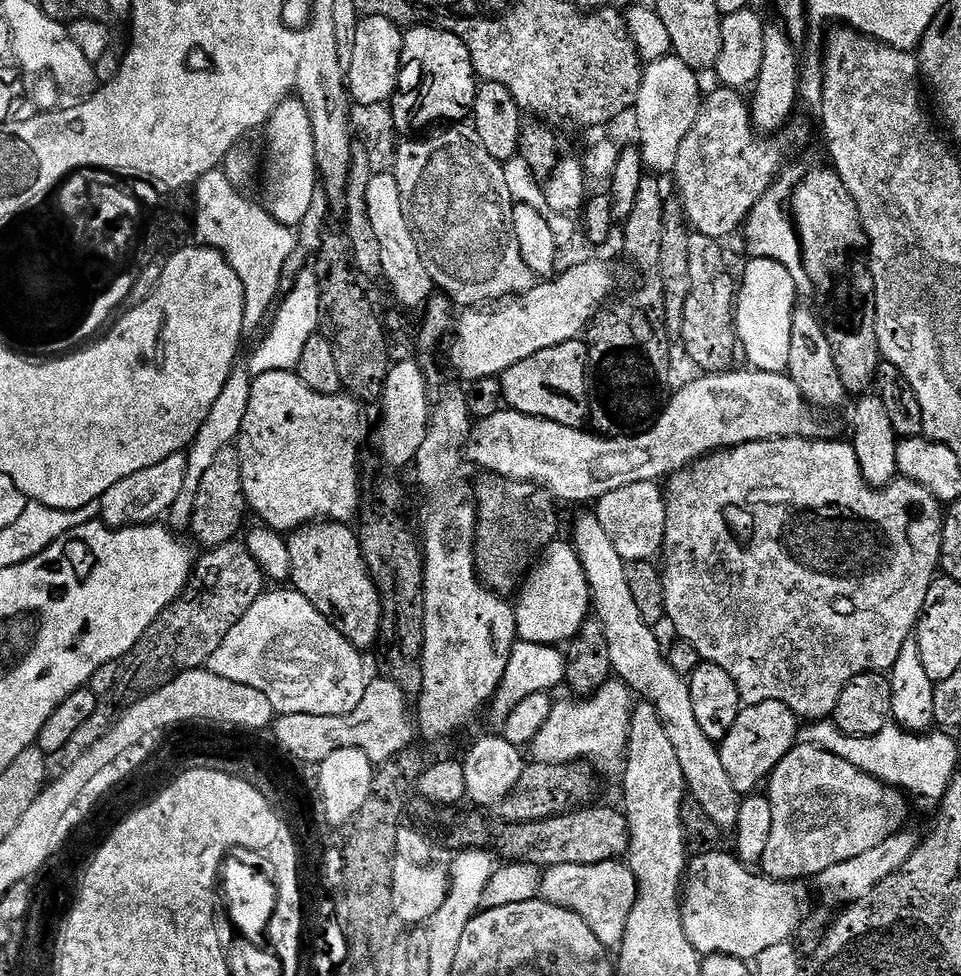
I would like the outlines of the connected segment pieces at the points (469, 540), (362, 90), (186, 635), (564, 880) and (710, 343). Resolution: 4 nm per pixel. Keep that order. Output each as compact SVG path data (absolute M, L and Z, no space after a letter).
M463 387L452 388L449 392L444 392L435 401L432 416L428 420L428 429L426 430L426 440L422 442L422 447L418 449L418 454L414 461L414 469L416 468L416 480L424 487L424 492L428 495L428 505L424 508L424 536L422 532L422 551L424 554L424 661L422 662L422 692L418 697L418 703L414 708L414 720L418 725L418 732L425 736L425 741L433 742L445 738L452 738L459 728L464 728L476 716L476 711L480 707L487 705L495 696L500 688L502 678L506 674L506 666L510 662L510 654L512 647L518 643L516 634L516 610L515 607L507 599L501 598L487 588L481 580L480 575L476 572L476 522L478 519L478 508L475 503L470 502L470 488L460 481L460 460L462 464L462 449L465 447L468 433L472 431L474 421L468 407L466 406L466 391Z
M366 16L360 20L358 30L354 34L352 53L346 61L346 87L351 103L372 106L375 103L388 104L395 96L400 82L400 59L404 49L404 32L401 25L390 22L381 16Z
M247 543L223 544L205 551L203 554L205 556L201 560L199 557L195 561L183 594L170 607L162 610L162 614L158 614L158 618L148 627L146 634L142 634L142 638L124 657L120 664L120 674L116 678L116 685L112 687L112 693L107 698L101 699L100 705L94 710L94 715L69 738L62 750L54 750L54 754L48 756L48 774L52 780L62 778L62 774L66 774L66 770L70 770L70 766L74 766L74 762L78 762L78 758L82 758L82 754L86 754L86 750L90 750L90 746L94 746L94 742L98 742L106 734L110 734L110 730L116 725L123 709L134 706L142 698L149 696L151 692L156 692L162 686L169 684L174 678L187 672L193 672L196 668L204 668L209 658L214 654L214 650L218 650L218 646L222 646L222 638L226 638L226 634L230 634L230 630L234 630L234 626L240 621L242 614L246 614L246 610L250 610L250 606L254 606L256 599L264 595L266 577L264 571L258 566L258 562L250 554Z
M607 860L594 866L554 866L543 869L543 874L539 899L578 914L598 934L598 942L610 950L619 949L636 901L636 879L627 863Z
M692 234L689 238L690 286L683 302L684 325L680 336L684 339L684 352L700 367L701 373L726 372L733 367L738 356L738 337L734 319L736 288L734 276L728 273L724 252L715 239Z

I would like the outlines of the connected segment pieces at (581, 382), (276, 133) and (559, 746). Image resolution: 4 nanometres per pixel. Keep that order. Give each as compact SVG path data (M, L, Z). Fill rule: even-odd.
M583 339L562 342L558 346L550 346L550 350L538 350L538 354L522 358L522 362L514 362L510 370L498 377L504 395L503 403L518 414L579 428L589 419L589 371L588 346Z
M289 98L283 100L279 106L274 110L274 114L268 119L266 125L266 133L268 132L268 161L263 161L262 164L262 174L264 170L264 200L262 199L262 206L265 208L269 214L279 222L279 224L284 224L290 229L295 229L302 222L302 218L306 218L306 210L310 210L310 201L314 198L314 194L318 190L318 173L316 171L316 151L314 150L314 134L312 133L312 123L308 117L308 111L306 106L303 104L299 98Z
M613 678L590 697L567 699L557 699L553 703L546 726L538 730L531 742L531 759L537 764L571 764L585 758L597 765L608 764L611 760L623 761L634 707L634 696L628 685L619 678Z

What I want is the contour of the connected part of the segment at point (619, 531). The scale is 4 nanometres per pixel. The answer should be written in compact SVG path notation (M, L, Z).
M634 482L634 486L622 486L614 494L606 494L595 501L594 511L602 530L610 538L614 550L627 562L630 560L655 561L661 555L664 546L666 528L666 510L662 488L656 482Z

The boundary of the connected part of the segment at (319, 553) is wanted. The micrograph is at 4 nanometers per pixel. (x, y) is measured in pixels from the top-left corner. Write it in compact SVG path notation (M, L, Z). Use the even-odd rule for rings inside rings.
M317 520L304 524L287 537L292 575L290 584L300 592L352 645L361 650L380 639L382 602L380 592L360 549L360 538L347 523Z

